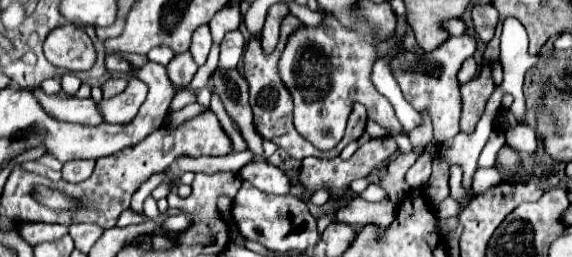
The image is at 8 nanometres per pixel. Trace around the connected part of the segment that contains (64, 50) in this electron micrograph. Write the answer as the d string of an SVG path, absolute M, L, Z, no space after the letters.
M73 24L55 28L43 42L43 52L53 66L69 72L89 70L97 58L95 46L87 32Z

